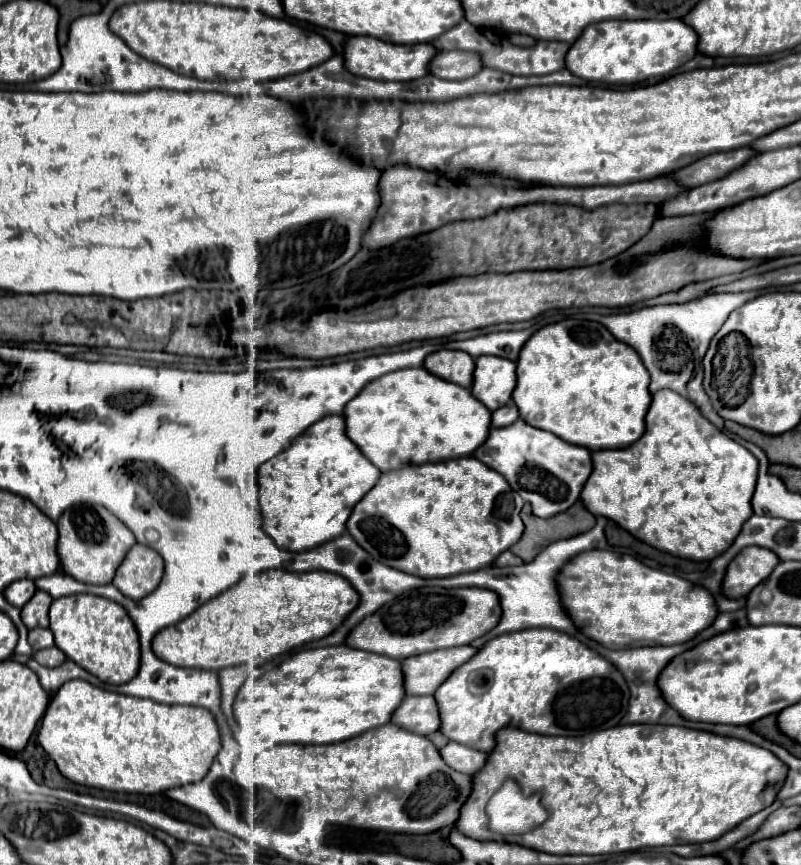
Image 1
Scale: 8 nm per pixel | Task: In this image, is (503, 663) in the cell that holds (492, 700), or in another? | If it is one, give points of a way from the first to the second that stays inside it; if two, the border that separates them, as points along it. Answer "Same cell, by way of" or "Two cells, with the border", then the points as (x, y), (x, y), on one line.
Same cell, by way of (500, 681)

